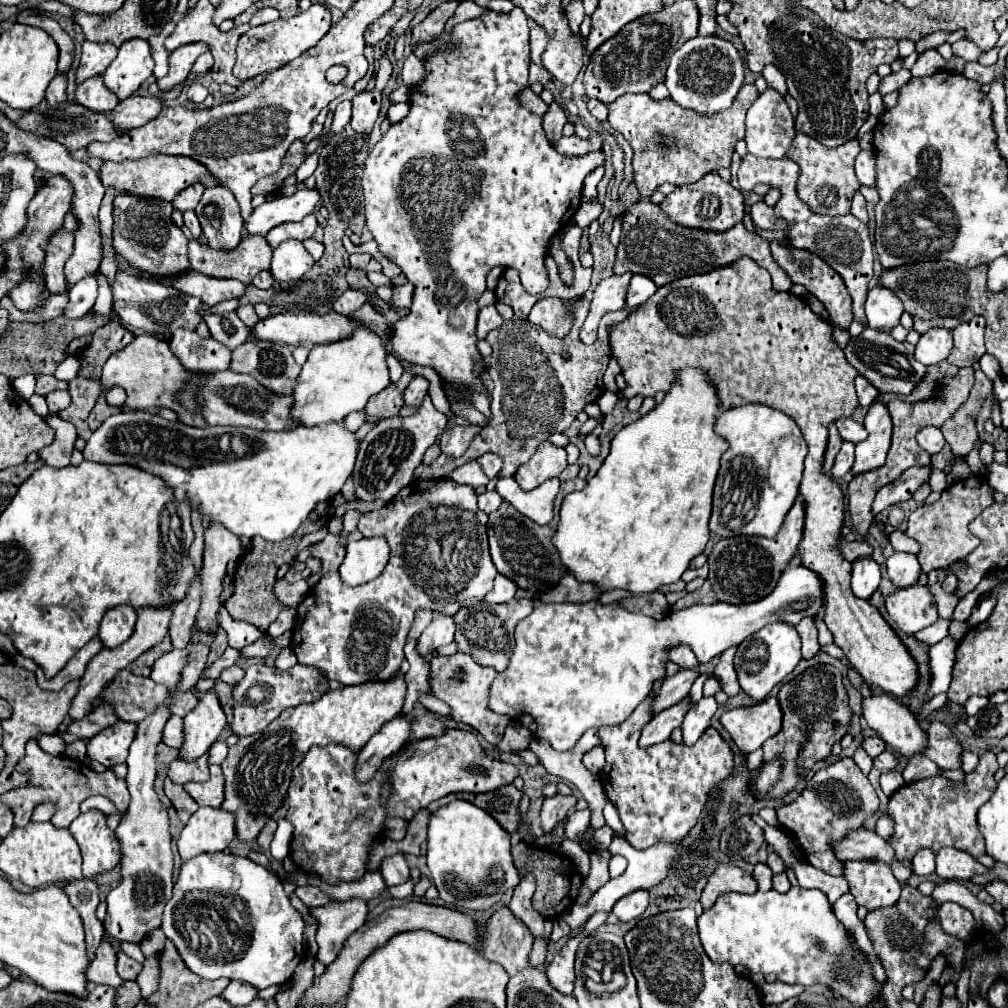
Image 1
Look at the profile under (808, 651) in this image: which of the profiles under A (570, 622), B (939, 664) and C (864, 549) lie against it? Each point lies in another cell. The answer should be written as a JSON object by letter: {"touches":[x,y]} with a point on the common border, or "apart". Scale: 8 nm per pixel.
{"A":{"touches":[803,617]},"B":"apart","C":"apart"}

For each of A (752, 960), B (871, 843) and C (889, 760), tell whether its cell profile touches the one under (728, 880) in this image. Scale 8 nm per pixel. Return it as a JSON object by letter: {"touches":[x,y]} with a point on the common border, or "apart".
{"A":{"touches":[729,892]},"B":"apart","C":"apart"}

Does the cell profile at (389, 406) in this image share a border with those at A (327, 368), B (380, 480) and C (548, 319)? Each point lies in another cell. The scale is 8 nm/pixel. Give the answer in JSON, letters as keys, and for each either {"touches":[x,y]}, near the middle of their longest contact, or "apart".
{"A":{"touches":[374,395]},"B":{"touches":[384,419]},"C":"apart"}

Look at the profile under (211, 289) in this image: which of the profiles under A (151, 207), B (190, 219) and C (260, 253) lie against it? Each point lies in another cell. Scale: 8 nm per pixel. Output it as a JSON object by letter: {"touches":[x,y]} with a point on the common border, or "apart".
{"A":{"touches":[174,277]},"B":"apart","C":{"touches":[218,277]}}

